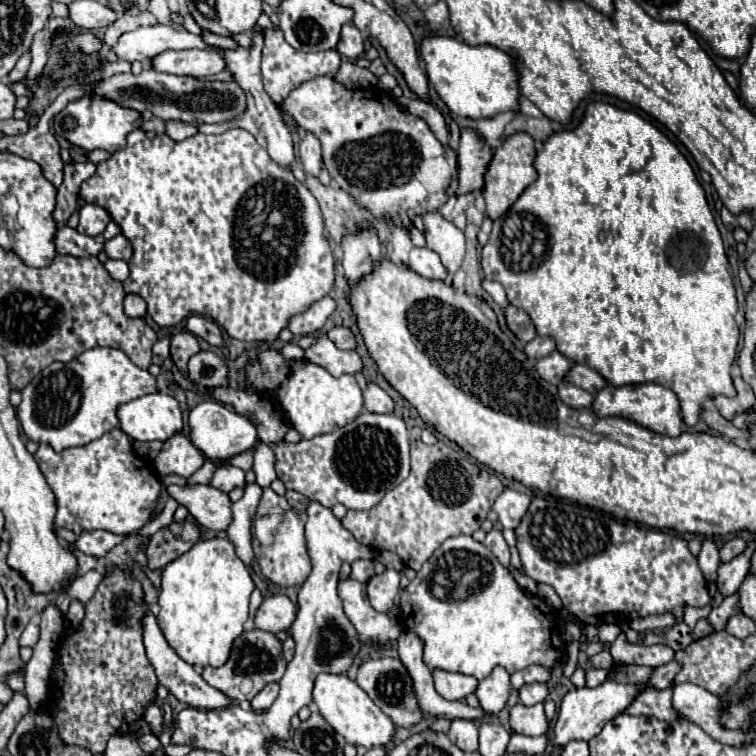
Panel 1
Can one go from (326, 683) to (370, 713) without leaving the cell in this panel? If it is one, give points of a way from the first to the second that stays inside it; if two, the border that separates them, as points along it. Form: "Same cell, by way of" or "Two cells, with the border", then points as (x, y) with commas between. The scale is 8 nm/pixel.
Same cell, by way of (344, 706)

